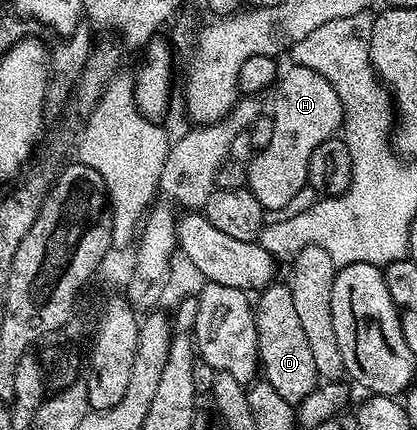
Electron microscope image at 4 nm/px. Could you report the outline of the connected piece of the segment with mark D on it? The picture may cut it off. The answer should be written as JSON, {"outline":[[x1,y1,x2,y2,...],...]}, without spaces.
{"outline":[[279,284,268,285,258,294,259,301,257,297,253,305,261,377,276,389,277,395,281,395,285,403,298,407,301,399,305,399,305,395,309,395,309,391,313,391,320,384,321,378,293,304,290,284]]}

